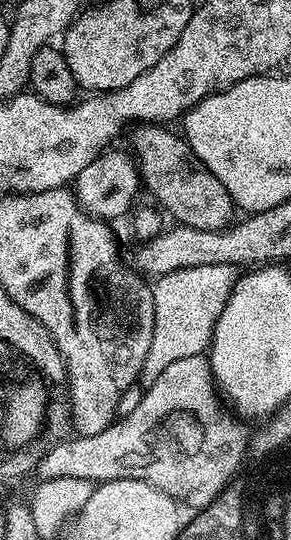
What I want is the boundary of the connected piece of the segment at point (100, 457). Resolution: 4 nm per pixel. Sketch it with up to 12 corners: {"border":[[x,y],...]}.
{"border":[[205,354],[140,405],[47,446],[37,478],[139,479],[207,507],[239,474],[247,424]]}

